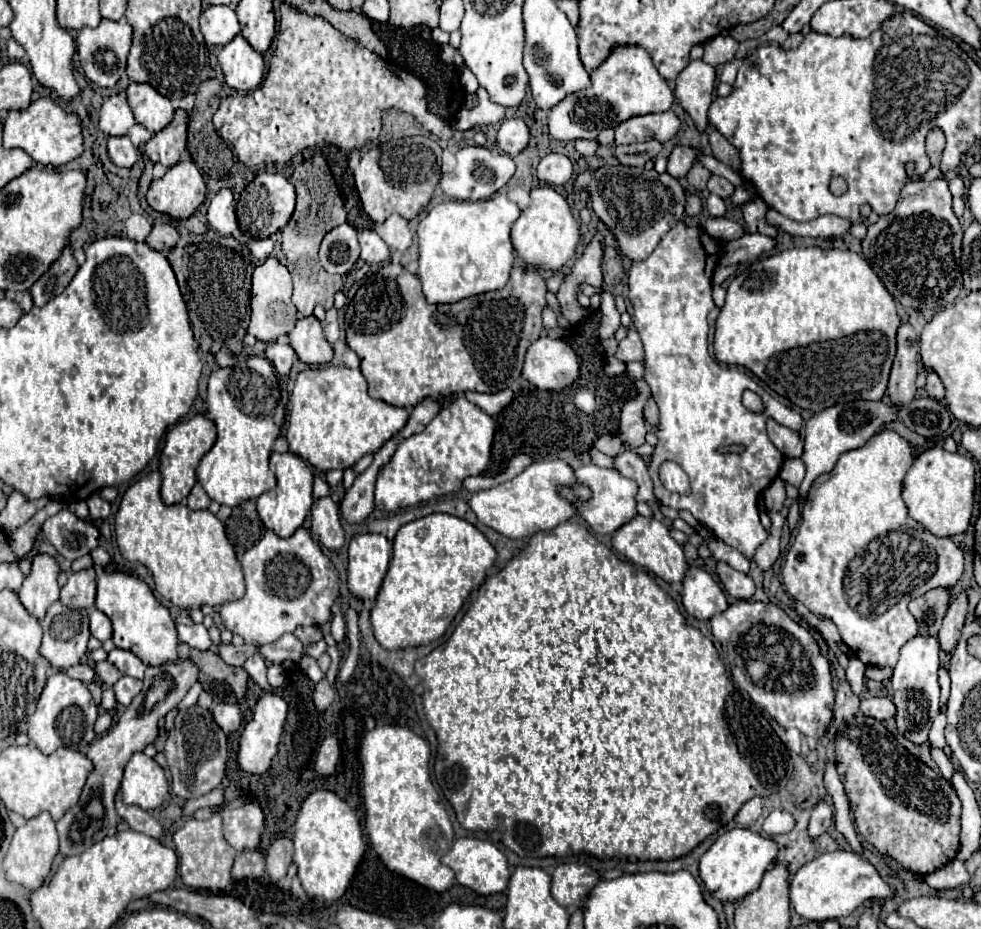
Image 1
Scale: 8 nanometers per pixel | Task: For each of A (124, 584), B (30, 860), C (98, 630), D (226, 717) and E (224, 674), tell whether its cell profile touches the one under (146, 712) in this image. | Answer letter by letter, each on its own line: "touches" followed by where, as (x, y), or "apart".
A: touches (163, 664)
B: touches (58, 837)
C: apart
D: apart
E: touches (194, 664)

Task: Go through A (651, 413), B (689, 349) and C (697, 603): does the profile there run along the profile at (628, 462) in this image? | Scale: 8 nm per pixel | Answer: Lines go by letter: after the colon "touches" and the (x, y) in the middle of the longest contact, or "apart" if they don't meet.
A: apart
B: touches (651, 479)
C: apart

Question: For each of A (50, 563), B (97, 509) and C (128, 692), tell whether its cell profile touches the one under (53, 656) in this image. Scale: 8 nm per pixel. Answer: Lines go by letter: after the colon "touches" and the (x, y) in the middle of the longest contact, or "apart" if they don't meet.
A: touches (47, 609)
B: apart
C: apart

